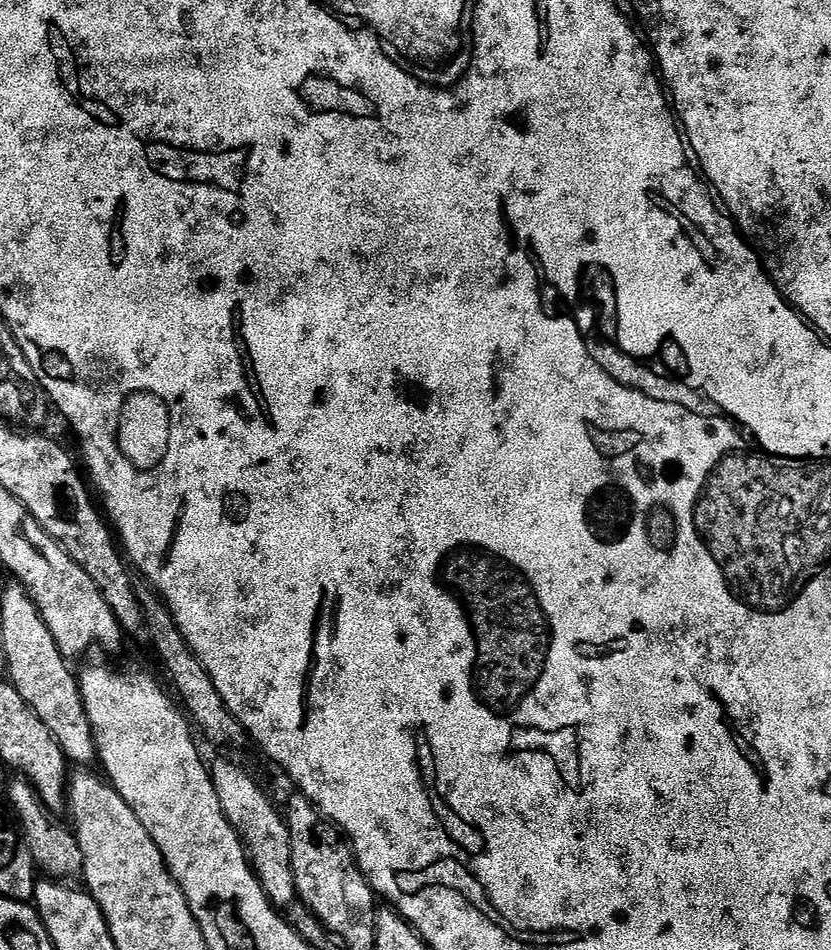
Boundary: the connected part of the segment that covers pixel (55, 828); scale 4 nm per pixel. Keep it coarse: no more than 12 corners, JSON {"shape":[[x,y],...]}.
{"shape":[[16,778],[6,799],[37,869],[61,882],[84,871],[75,831]]}

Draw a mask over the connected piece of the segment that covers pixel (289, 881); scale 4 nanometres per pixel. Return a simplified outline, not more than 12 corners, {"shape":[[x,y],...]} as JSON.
{"shape":[[211,761],[218,802],[277,910],[296,904],[287,819],[244,764]]}

